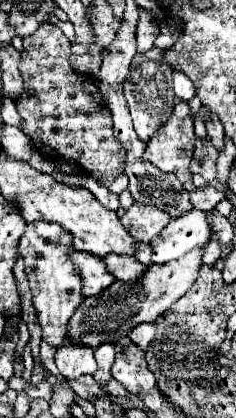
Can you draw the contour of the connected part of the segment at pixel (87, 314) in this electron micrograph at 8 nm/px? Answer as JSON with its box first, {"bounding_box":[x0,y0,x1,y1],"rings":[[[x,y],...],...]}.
{"bounding_box":[68,246,204,348],"rings":[[[198,246],[190,250],[190,254],[166,262],[166,264],[152,264],[146,268],[144,276],[132,282],[114,282],[106,290],[102,290],[96,296],[84,298],[84,302],[78,306],[70,320],[70,336],[68,340],[84,342],[90,348],[98,348],[100,342],[116,342],[118,338],[126,336],[134,326],[142,322],[154,322],[162,312],[168,310],[170,304],[174,304],[180,296],[184,296],[190,286],[194,284],[194,278],[198,278],[198,270],[202,266],[202,252],[204,246]]]}

